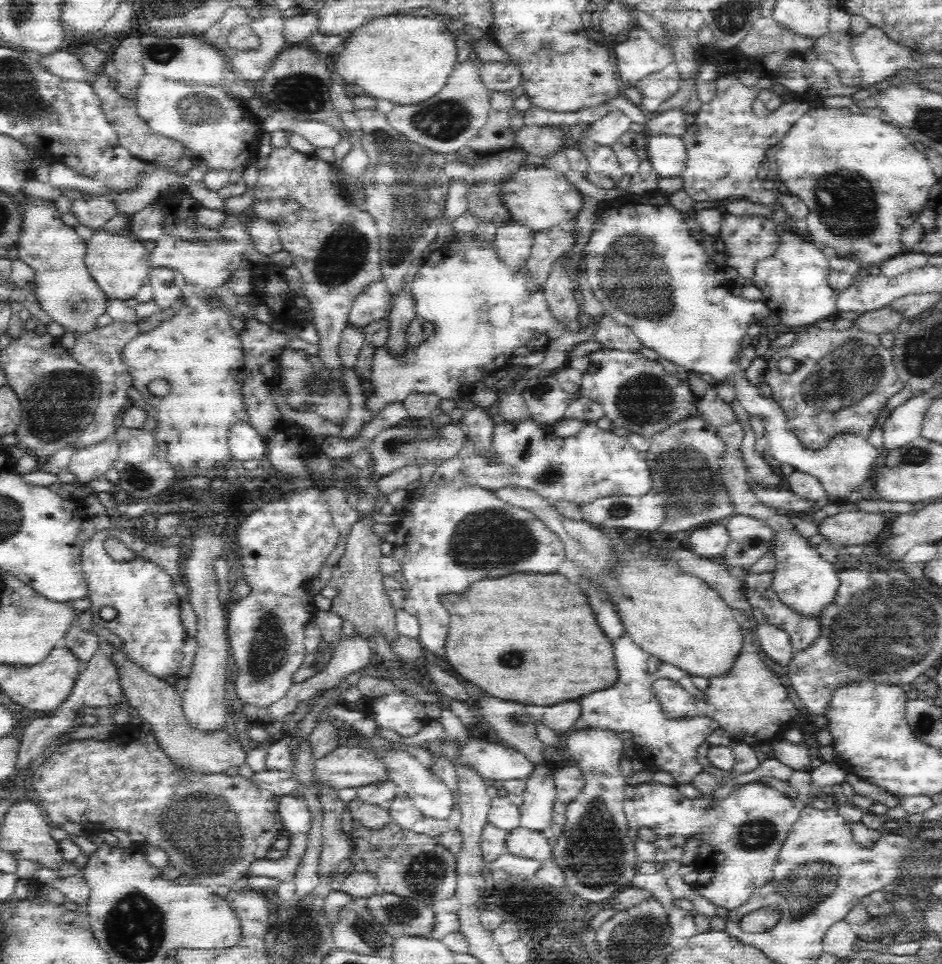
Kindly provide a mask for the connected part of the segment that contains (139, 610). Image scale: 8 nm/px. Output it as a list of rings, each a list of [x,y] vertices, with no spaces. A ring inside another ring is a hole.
[[[104,530],[90,538],[90,542],[82,548],[82,568],[86,572],[86,582],[90,590],[90,610],[94,624],[100,628],[108,628],[122,640],[118,652],[126,656],[128,666],[136,666],[142,672],[164,680],[166,676],[178,676],[178,670],[184,662],[184,644],[186,630],[182,626],[178,606],[182,604],[174,592],[174,580],[170,580],[162,568],[156,568],[152,562],[146,562],[140,554],[146,548],[142,538],[126,534],[124,530]],[[108,538],[120,540],[130,552],[134,552],[132,560],[114,560],[104,550],[104,542]],[[104,606],[112,606],[116,610],[116,618],[106,622],[100,618],[100,610]]]

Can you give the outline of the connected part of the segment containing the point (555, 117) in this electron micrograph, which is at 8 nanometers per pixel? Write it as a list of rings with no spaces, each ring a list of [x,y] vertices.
[[[594,106],[594,108],[584,108],[578,112],[552,112],[552,110],[540,110],[534,108],[534,116],[526,116],[524,112],[524,124],[536,124],[536,126],[570,126],[576,128],[580,122],[582,124],[594,124],[596,120],[606,118],[610,112],[616,112],[614,106]]]

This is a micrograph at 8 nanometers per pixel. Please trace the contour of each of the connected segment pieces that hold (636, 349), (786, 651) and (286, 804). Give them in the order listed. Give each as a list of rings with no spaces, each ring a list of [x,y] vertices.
[[[604,314],[604,320],[600,324],[600,330],[596,332],[594,338],[598,342],[602,342],[602,346],[606,350],[620,350],[620,352],[640,354],[640,348],[644,348],[644,344],[636,336],[636,332],[632,332],[630,328],[614,322],[612,316],[606,316],[606,314]]]
[[[764,624],[764,626],[758,626],[756,638],[758,638],[756,646],[762,648],[768,660],[772,660],[774,664],[780,664],[782,668],[788,668],[788,664],[794,658],[794,650],[786,632],[782,632],[772,624]]]
[[[298,796],[280,798],[278,818],[280,818],[282,828],[286,832],[290,832],[292,836],[304,834],[304,832],[308,832],[312,828],[312,816],[310,816],[308,802],[298,798]]]

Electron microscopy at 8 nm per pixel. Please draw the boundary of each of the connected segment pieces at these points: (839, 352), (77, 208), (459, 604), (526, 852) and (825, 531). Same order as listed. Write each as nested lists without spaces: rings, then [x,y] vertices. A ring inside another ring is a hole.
[[[816,326],[802,328],[802,332],[796,334],[796,340],[790,346],[780,348],[766,362],[764,384],[768,384],[772,388],[772,400],[780,408],[780,412],[786,416],[786,426],[788,426],[790,434],[808,452],[814,450],[814,448],[820,448],[836,432],[852,432],[856,436],[868,438],[870,430],[876,424],[880,410],[888,402],[888,398],[904,388],[904,384],[898,380],[898,374],[896,374],[896,368],[894,368],[894,362],[892,362],[892,352],[882,346],[880,334],[862,332],[858,328],[822,330],[822,328],[816,328]],[[786,356],[796,358],[798,364],[800,364],[800,370],[796,370],[790,376],[782,374],[778,370],[778,362]]]
[[[92,196],[90,200],[74,200],[72,214],[82,226],[88,226],[92,232],[102,232],[104,226],[118,214],[118,208],[106,198]]]
[[[512,572],[500,578],[474,582],[462,594],[442,594],[440,604],[448,612],[450,630],[444,640],[448,666],[470,684],[482,688],[490,698],[522,706],[554,706],[558,702],[584,698],[616,682],[612,642],[602,634],[584,592],[560,574]]]
[[[516,828],[508,838],[508,854],[548,862],[552,858],[554,846],[548,842],[548,832],[534,832],[528,828]]]
[[[846,510],[824,518],[818,524],[818,536],[824,536],[836,548],[846,548],[878,538],[886,530],[886,526],[888,524],[882,514]]]

